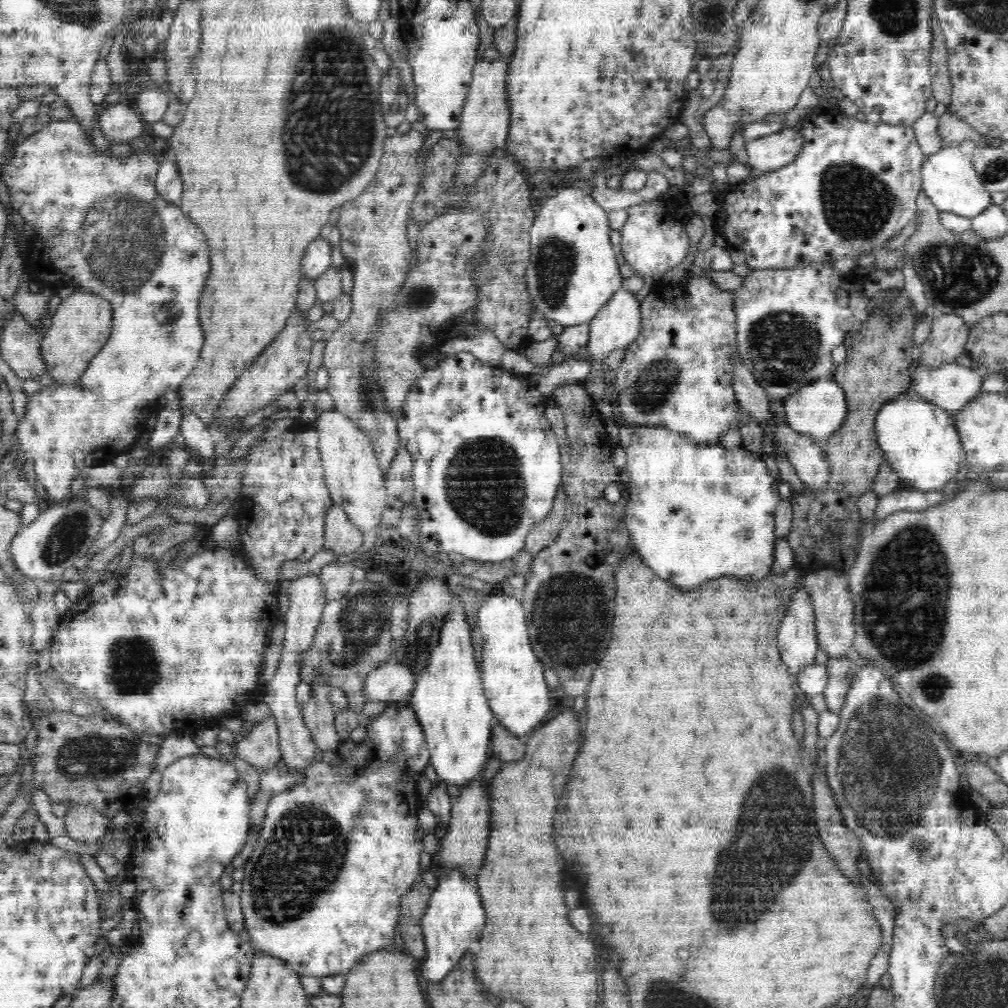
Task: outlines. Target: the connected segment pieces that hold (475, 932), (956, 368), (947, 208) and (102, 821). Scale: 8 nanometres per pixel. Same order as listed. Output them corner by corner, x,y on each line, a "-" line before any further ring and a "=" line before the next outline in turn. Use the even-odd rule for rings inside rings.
460,872
448,874
440,886
434,889
428,900
428,906
421,919
423,937
426,941
427,954
423,962
420,963
421,982
440,981
451,971
460,961
462,955
468,950
468,946
480,938
484,930
484,908
480,904
478,888
476,884
470,884
472,879
466,877
466,873
=
956,363
944,364
936,368
922,368
915,364
912,366
912,382
909,395
934,402
940,408
956,414
982,393
984,371
987,371
984,367
966,368
966,366
960,366
=
956,146
942,148
937,153
926,156
921,168
921,177
921,190
940,212
953,212
972,218
983,213
992,204
990,192
983,186
971,159
962,154
=
93,804
71,807
66,816
67,836
76,842
96,843
112,832
110,816
100,814

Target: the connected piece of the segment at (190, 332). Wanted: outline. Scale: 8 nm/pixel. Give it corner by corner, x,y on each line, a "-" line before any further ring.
70,117
65,120
51,121
42,130
38,130
30,136
26,136
21,143
17,143
14,160
3,168
1,173
1,182
6,182
10,188
11,206
27,222
32,222
30,226
36,230
36,238
44,240
34,240
30,246
30,256
27,256
23,271
28,271
34,285
48,286
55,288
55,282
72,282
76,288
84,288
86,292
100,296
112,305
112,329
106,345
85,370
80,380
73,385
57,385
48,388
41,388
31,398
28,397
26,404
26,414
18,419
17,430
13,438
13,444
18,446
16,458
12,468
22,468
26,460
34,460
34,476
38,484
44,487
48,495
48,501
61,502
70,500
71,483
86,470
94,468
99,464
110,463
119,454
127,452
130,448
136,446
134,440
147,431
147,420
152,414
152,408
158,406
156,400
163,395
174,394
176,386
184,382
184,378
192,372
192,366
196,366
196,358
200,358
200,346
204,346
204,334
200,334
200,315
199,306
206,280
208,280
208,266
210,266
210,254
208,254
208,244
204,238
200,238
200,230
184,218
178,206
172,206
170,202
158,193
155,186
155,178
158,170
158,162
152,154
132,154
132,158
126,160
116,160
116,158
106,158
100,156
88,142
84,142
84,132
78,124
78,119

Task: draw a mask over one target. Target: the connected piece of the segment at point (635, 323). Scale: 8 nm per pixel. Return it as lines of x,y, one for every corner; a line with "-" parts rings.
624,287
618,289
612,298
599,310
599,313
589,323
588,357
596,367
601,367
604,360
614,350
629,346
639,335
642,326
642,301
635,291

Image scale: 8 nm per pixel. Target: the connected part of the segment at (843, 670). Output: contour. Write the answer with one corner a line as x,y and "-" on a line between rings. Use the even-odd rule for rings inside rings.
853,656
828,658
828,680
823,693
826,708
830,712
838,713
845,703
847,692
857,673
857,665

